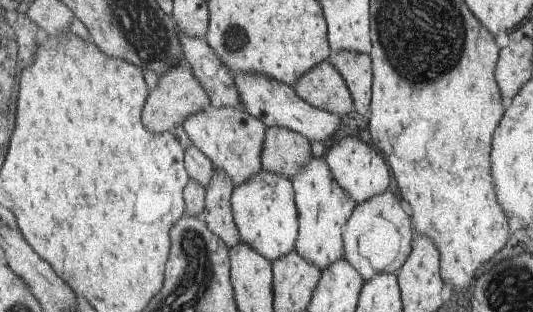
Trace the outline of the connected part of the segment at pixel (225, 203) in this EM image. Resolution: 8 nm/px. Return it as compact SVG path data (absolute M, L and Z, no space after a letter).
M217 169L207 187L207 205L203 217L210 230L222 238L230 248L243 240L233 211L232 198L235 188L233 178L230 178L225 170Z

